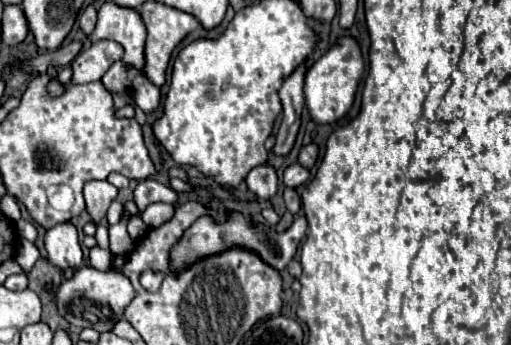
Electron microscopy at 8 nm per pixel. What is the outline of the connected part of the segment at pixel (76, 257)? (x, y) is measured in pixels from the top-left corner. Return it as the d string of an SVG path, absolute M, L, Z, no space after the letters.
M66 221L58 223L52 229L46 231L44 245L48 251L48 257L52 257L54 265L60 269L76 269L82 265L82 249L78 241L78 231L76 227Z

